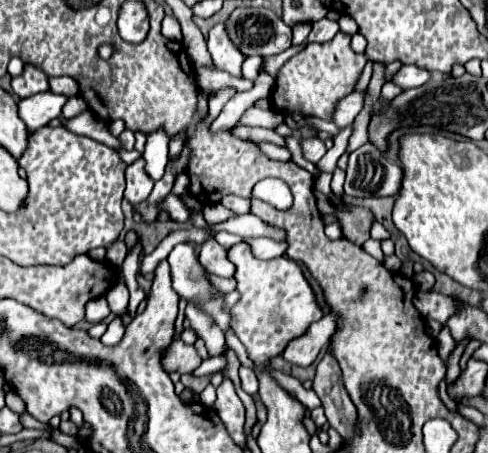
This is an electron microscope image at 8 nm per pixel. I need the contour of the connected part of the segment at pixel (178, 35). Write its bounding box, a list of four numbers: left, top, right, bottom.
[161,15,182,41]

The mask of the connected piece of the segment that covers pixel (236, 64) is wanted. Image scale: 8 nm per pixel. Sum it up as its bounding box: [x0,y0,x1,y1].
[206,23,246,77]

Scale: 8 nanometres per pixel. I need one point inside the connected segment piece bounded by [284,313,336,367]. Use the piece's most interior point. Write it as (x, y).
(302, 351)

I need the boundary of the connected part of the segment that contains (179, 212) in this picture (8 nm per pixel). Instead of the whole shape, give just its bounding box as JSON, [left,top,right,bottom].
[158,193,190,223]

